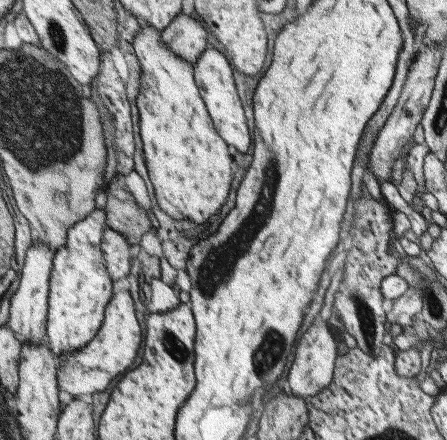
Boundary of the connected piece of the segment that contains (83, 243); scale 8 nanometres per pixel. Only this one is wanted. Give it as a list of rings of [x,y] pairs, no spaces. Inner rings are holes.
[[[96,209],[85,221],[72,227],[69,243],[58,250],[52,278],[48,343],[57,355],[83,350],[104,327],[108,307],[116,297],[119,284],[109,271],[108,259],[103,251],[108,229],[107,211]]]

